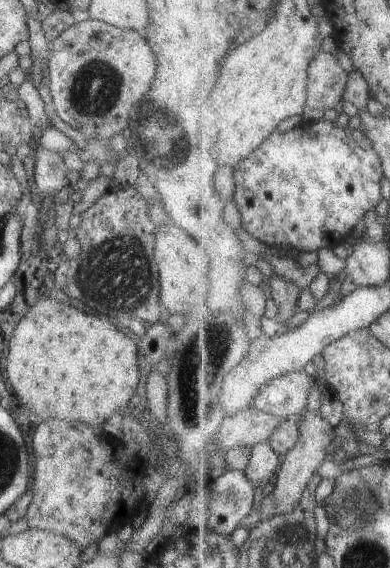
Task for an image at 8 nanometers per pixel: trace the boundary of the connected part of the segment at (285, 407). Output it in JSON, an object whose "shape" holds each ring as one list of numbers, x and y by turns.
{"shape":[[305,370,280,376,260,390,251,407,259,410,261,415,269,414,281,419,298,417,307,411,314,380,316,378]]}

